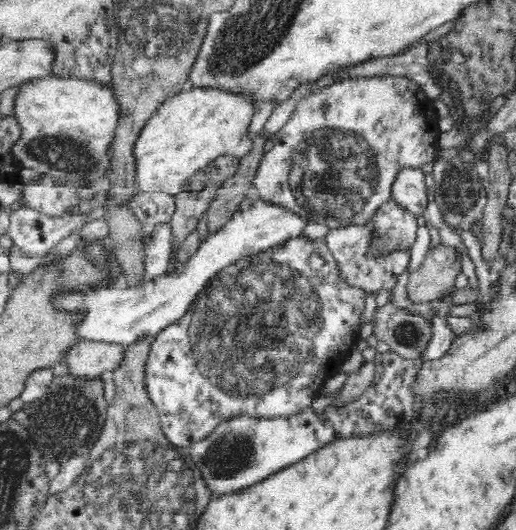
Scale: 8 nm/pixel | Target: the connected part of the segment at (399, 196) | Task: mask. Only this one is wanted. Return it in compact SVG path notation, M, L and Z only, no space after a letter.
M419 168L403 169L392 185L392 200L416 216L427 211L429 197L425 183L425 173Z

